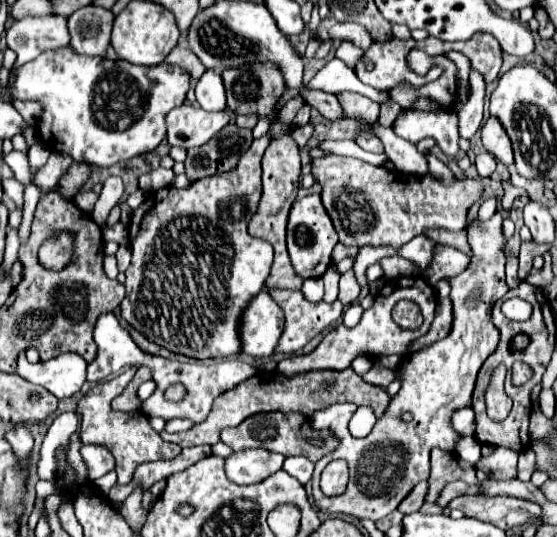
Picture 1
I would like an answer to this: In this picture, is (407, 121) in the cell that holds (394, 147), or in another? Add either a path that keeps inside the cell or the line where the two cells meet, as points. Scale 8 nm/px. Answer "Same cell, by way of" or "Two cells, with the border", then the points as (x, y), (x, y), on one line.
Two cells, with the border (392, 127), (392, 130), (395, 132), (395, 135), (398, 135), (400, 138), (407, 140), (409, 143), (413, 143), (414, 145), (416, 145)

